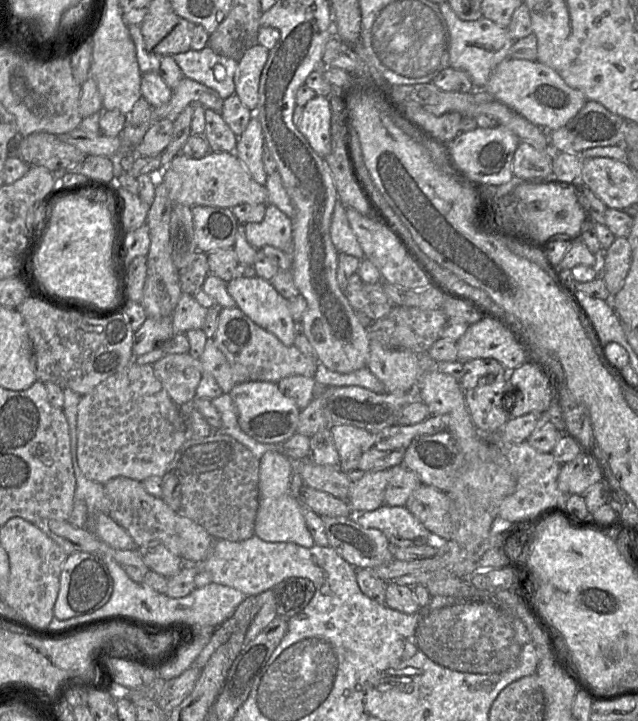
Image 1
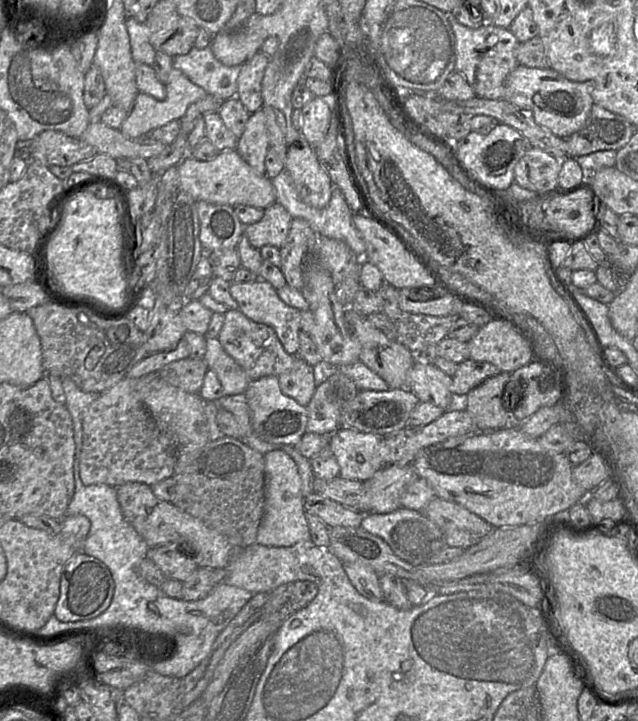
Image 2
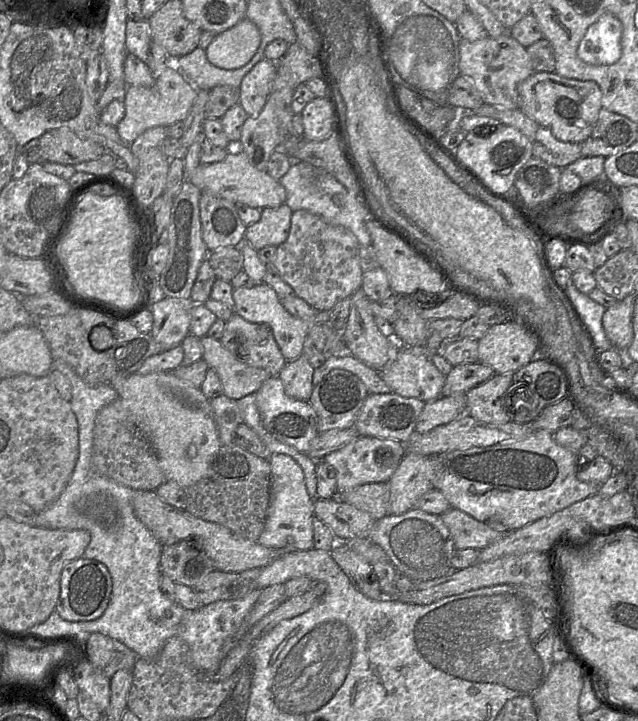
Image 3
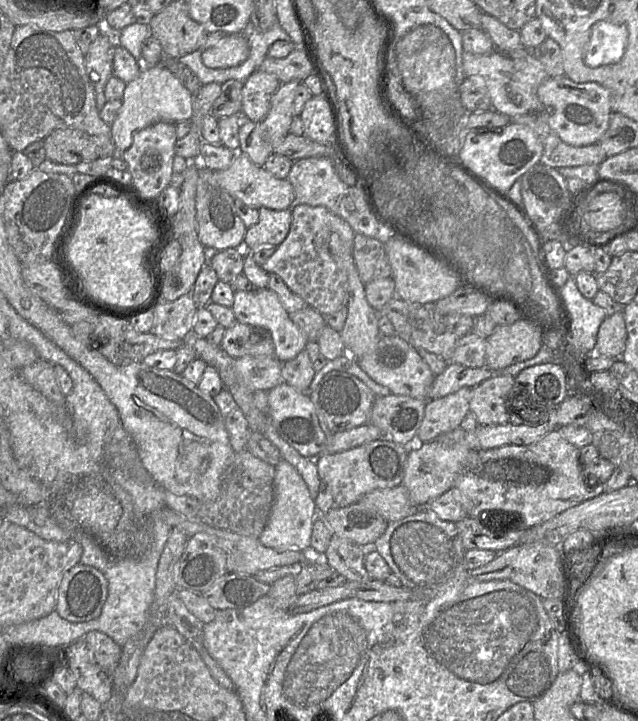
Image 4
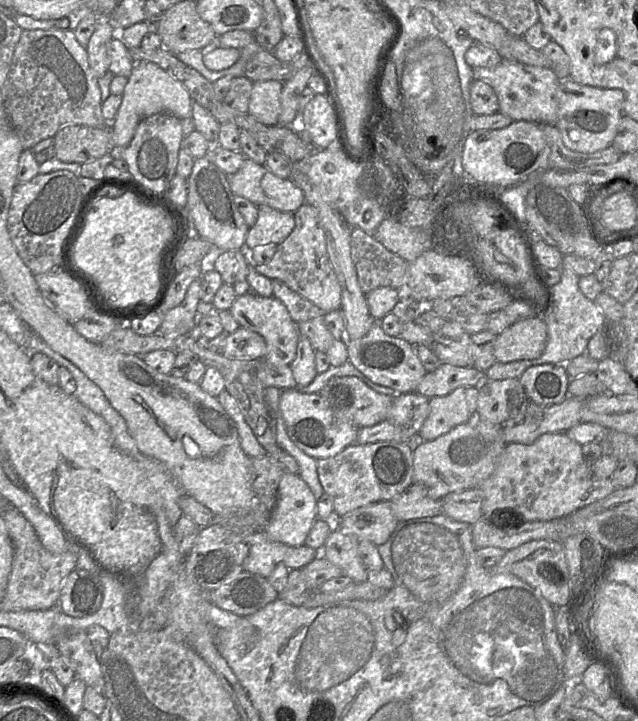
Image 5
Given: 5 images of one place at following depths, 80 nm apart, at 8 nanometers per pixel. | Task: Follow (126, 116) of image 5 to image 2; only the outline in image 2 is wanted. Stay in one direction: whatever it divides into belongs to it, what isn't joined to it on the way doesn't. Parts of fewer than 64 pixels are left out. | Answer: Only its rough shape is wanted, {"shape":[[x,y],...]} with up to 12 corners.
{"shape":[[173,68],[167,95],[139,92],[120,130],[130,138],[149,135],[207,92]]}

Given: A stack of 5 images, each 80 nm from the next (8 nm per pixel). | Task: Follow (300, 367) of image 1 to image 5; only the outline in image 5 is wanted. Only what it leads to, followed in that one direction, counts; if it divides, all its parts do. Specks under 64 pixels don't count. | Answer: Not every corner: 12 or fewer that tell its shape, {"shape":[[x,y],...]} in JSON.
{"shape":[[247,328],[229,334],[228,359],[262,359],[264,338]]}

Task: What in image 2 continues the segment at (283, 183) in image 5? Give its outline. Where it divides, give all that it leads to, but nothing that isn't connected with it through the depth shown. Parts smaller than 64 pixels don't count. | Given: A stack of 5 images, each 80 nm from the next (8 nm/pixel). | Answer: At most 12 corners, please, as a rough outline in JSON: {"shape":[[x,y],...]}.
{"shape":[[236,149],[211,161],[186,156],[180,191],[196,202],[261,209],[276,203],[271,179]]}

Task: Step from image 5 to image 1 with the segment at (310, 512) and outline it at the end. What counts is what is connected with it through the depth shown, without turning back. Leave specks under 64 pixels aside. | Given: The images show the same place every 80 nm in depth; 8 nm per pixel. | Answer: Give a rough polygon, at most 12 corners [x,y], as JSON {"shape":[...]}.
{"shape":[[260,459],[254,534],[266,542],[315,545],[291,492],[292,462]]}

